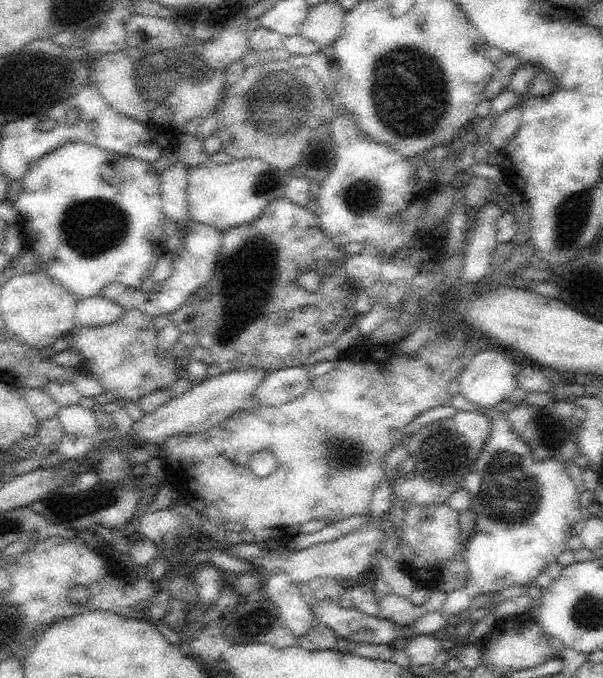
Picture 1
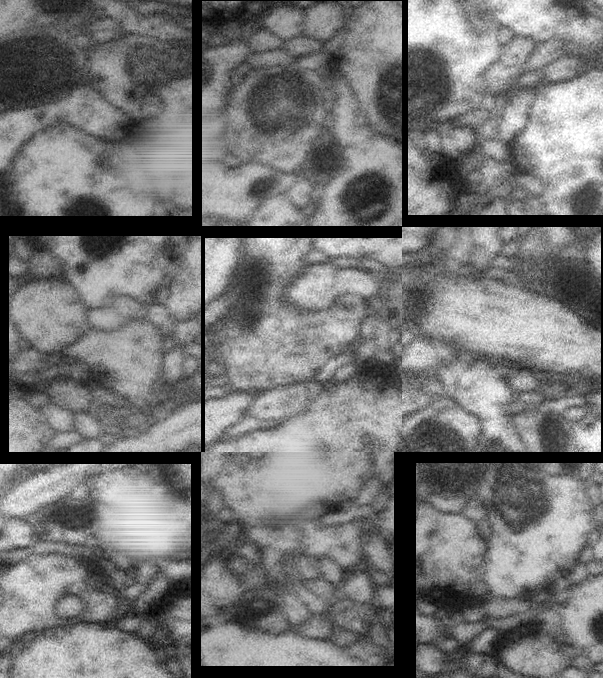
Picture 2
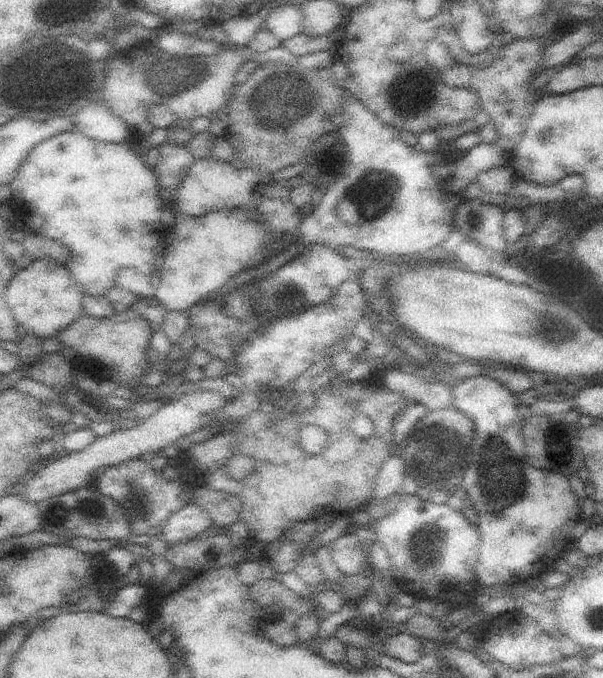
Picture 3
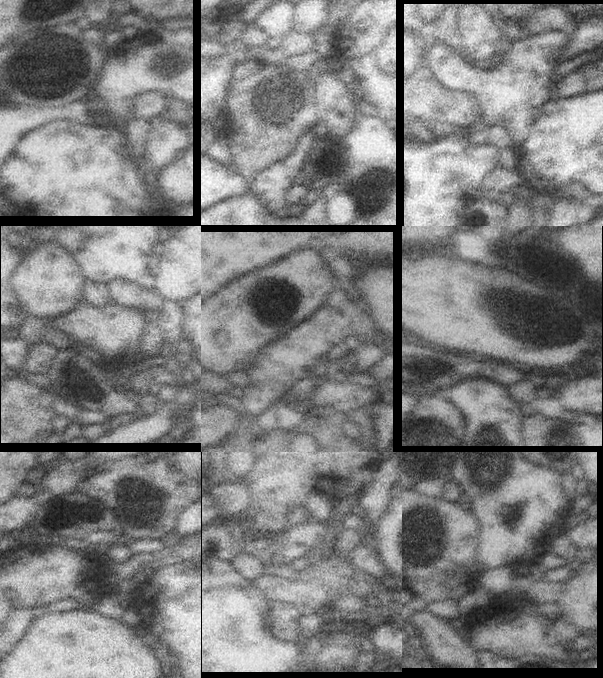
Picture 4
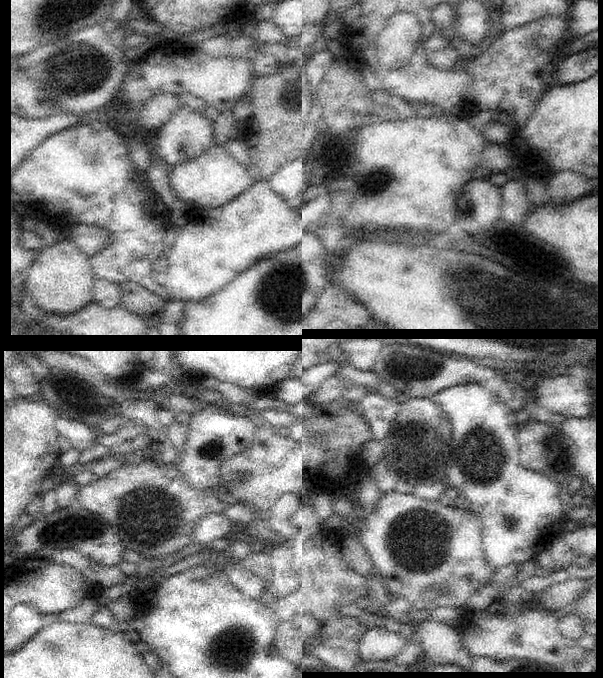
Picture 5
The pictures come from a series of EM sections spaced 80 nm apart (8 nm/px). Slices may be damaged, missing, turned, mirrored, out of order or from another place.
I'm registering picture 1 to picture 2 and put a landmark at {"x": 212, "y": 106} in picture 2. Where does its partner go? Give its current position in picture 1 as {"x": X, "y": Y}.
{"x": 212, "y": 105}

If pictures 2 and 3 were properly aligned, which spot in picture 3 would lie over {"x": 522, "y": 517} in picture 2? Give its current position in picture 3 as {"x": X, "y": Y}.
{"x": 508, "y": 507}

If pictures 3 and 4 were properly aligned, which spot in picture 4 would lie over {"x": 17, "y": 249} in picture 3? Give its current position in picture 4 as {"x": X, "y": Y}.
{"x": 17, "y": 240}

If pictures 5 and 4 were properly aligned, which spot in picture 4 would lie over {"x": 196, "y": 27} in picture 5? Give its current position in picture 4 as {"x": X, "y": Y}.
{"x": 177, "y": 22}

